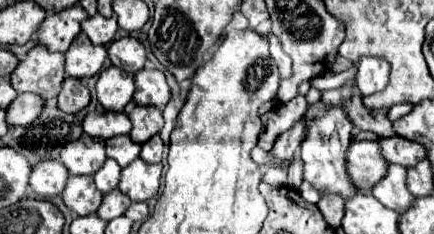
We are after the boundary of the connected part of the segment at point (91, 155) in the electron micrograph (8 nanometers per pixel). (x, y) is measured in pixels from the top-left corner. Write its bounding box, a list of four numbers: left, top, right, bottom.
[60,136,106,176]

